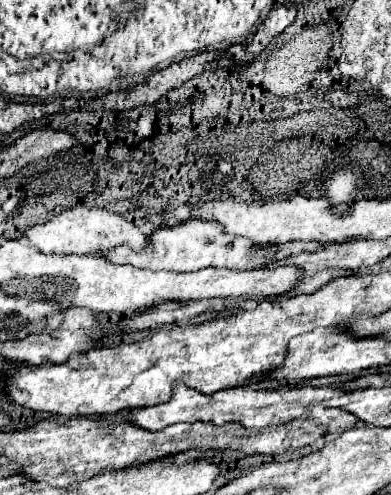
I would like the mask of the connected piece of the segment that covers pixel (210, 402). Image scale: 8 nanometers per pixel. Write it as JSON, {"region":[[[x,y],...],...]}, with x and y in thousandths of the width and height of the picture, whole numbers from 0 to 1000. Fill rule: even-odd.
{"region":[[[450,776],[440,804],[419,816],[404,820],[379,820],[363,832],[327,840],[327,848],[348,853],[353,861],[373,869],[409,869],[430,857],[455,857],[455,853],[547,853],[552,861],[568,861],[578,853],[614,853],[629,865],[680,865],[701,861],[716,853],[737,853],[752,844],[767,844],[783,832],[783,820],[808,808],[844,808],[870,796],[885,796],[885,788],[870,784],[798,784],[798,780],[762,780],[762,784],[726,784],[726,788],[645,788],[639,780],[614,780],[614,784],[578,784],[568,792],[552,792],[542,800],[512,796],[496,784],[476,784],[471,776]]]}

